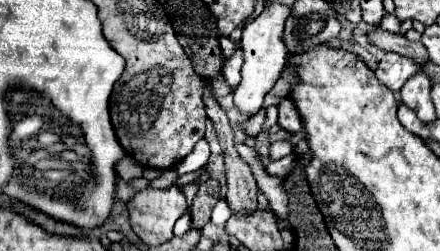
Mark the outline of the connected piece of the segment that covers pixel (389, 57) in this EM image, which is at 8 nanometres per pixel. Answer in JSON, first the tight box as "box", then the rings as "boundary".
{"box":[375,51,423,91],"boundary":[[[387,51],[383,55],[383,59],[379,61],[379,67],[375,73],[383,85],[387,85],[393,91],[399,91],[405,85],[405,81],[419,71],[423,71],[421,63],[417,63],[409,57],[403,57],[395,51]]]}

